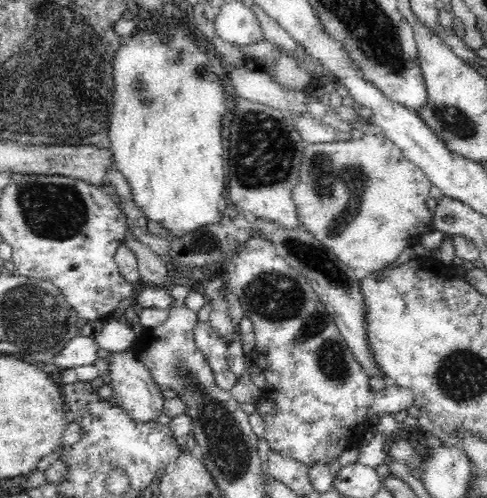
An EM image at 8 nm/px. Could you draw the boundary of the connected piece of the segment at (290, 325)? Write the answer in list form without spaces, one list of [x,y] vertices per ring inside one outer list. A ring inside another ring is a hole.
[[[253,236],[248,238],[237,248],[237,254],[233,254],[233,258],[222,265],[223,274],[227,277],[228,286],[233,290],[237,296],[238,302],[242,307],[244,317],[249,318],[249,321],[253,324],[253,333],[256,337],[255,351],[259,353],[258,357],[253,358],[253,362],[261,369],[261,374],[264,374],[266,378],[266,389],[261,391],[260,394],[265,400],[275,400],[278,412],[273,416],[263,417],[265,421],[264,438],[269,443],[270,449],[273,451],[285,453],[287,457],[301,462],[305,467],[312,467],[312,464],[319,463],[328,466],[329,462],[333,459],[337,459],[338,456],[345,450],[345,448],[361,448],[361,440],[365,432],[374,427],[374,419],[381,414],[395,414],[401,410],[408,410],[414,406],[413,391],[402,386],[390,384],[389,388],[384,388],[380,391],[372,391],[369,386],[370,376],[364,371],[357,358],[353,357],[353,353],[348,350],[345,345],[345,340],[341,336],[341,332],[335,325],[335,322],[330,318],[327,313],[325,304],[321,303],[318,295],[311,287],[311,284],[301,274],[297,274],[291,265],[277,252],[273,243],[269,240],[261,238],[259,236]]]

